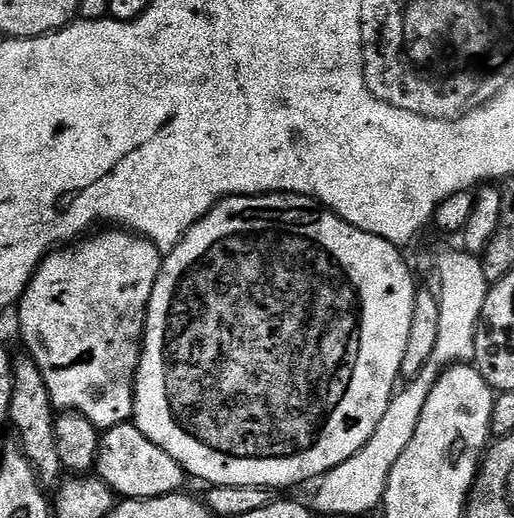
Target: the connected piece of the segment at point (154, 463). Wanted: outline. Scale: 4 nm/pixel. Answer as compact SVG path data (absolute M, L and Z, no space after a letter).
M131 421L102 432L97 475L123 499L156 499L162 495L174 495L185 480L183 466L173 461L165 449L153 445L153 441L149 441L149 437L145 437L145 433L141 433Z

